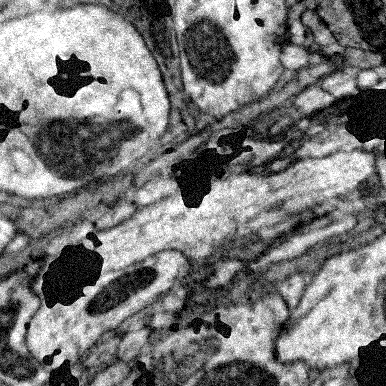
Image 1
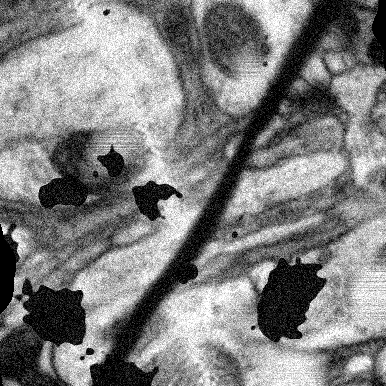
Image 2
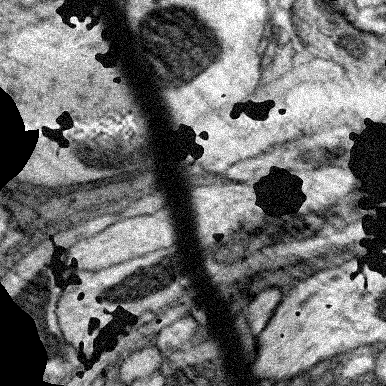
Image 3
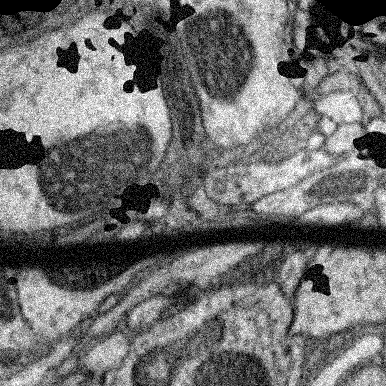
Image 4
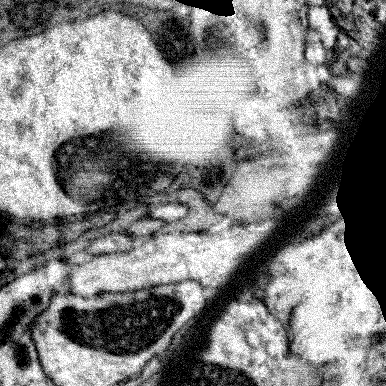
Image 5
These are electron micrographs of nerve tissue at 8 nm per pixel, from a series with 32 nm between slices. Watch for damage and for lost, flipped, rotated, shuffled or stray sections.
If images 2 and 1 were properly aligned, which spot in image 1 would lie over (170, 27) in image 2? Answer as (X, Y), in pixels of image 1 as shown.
(154, 35)

